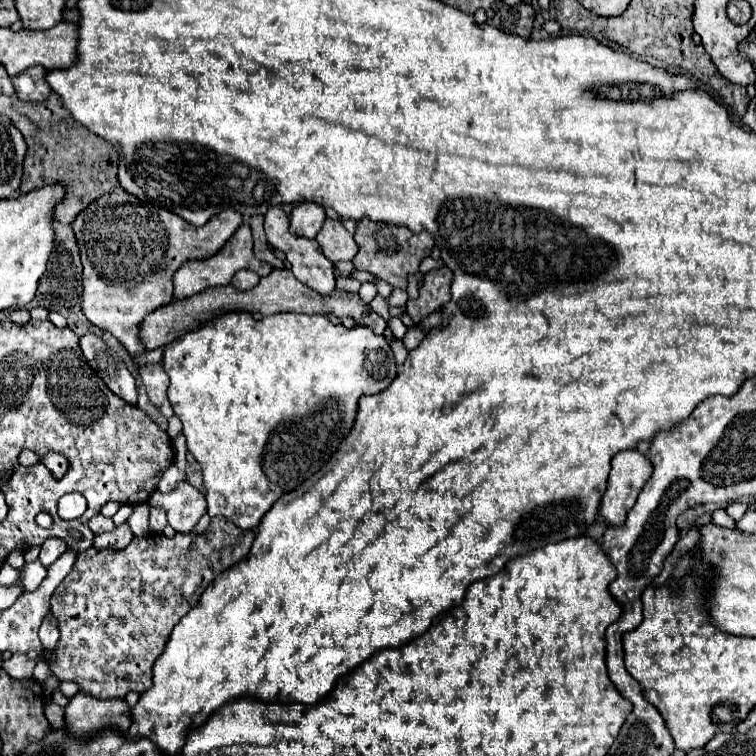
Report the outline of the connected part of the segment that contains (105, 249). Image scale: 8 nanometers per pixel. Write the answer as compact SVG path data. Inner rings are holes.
M120 186L114 192L96 198L78 218L72 222L76 242L80 246L82 256L82 312L84 316L98 328L108 330L120 344L134 356L142 350L138 340L138 324L144 320L146 314L152 310L166 306L172 302L172 274L186 262L186 260L202 260L214 256L224 242L232 236L232 226L240 226L244 216L236 210L222 210L214 218L210 218L204 226L192 226L184 218L174 212L168 212L152 202L142 202L140 198L128 194Z

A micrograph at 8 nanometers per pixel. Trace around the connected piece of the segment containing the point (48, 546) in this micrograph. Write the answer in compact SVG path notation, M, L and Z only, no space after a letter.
M48 538L44 544L42 544L42 550L40 550L40 562L44 566L50 566L52 562L56 562L64 552L66 552L66 542L62 542L60 538Z

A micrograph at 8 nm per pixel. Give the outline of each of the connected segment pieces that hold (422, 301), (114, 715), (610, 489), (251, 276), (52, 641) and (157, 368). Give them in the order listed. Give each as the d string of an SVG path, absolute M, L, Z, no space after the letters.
M440 268L432 270L424 276L424 284L420 288L420 296L416 300L408 300L406 312L410 318L418 324L422 318L432 314L434 310L442 308L446 302L450 302L450 284L452 284L452 270Z
M80 692L66 706L64 724L70 732L74 732L74 736L88 740L106 726L114 726L120 732L126 732L132 724L132 712L122 698L108 698L102 702Z
M624 450L612 458L612 468L608 476L606 492L600 500L602 516L620 526L626 520L626 514L636 504L636 498L642 486L652 476L652 464L636 450Z
M240 270L240 272L234 274L234 278L232 278L232 286L238 288L238 290L252 290L258 280L260 280L260 276L254 274L252 270Z
M50 614L42 620L42 626L40 626L40 642L42 642L44 654L46 652L52 652L54 646L56 646L56 642L58 642L58 628L56 628L56 622L54 622L54 618Z
M146 364L146 366L138 368L138 374L140 374L140 380L144 384L144 390L146 390L150 402L154 406L158 406L158 410L166 418L170 418L174 412L172 412L172 406L170 406L168 396L166 396L168 376L166 376L164 368L160 364Z

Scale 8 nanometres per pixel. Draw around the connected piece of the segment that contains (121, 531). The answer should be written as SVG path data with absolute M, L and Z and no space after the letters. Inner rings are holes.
M122 524L118 528L114 528L112 532L102 532L102 534L96 534L94 538L94 548L98 550L104 550L104 548L114 548L114 550L122 550L126 548L130 542L132 542L134 534L130 530L128 524Z

